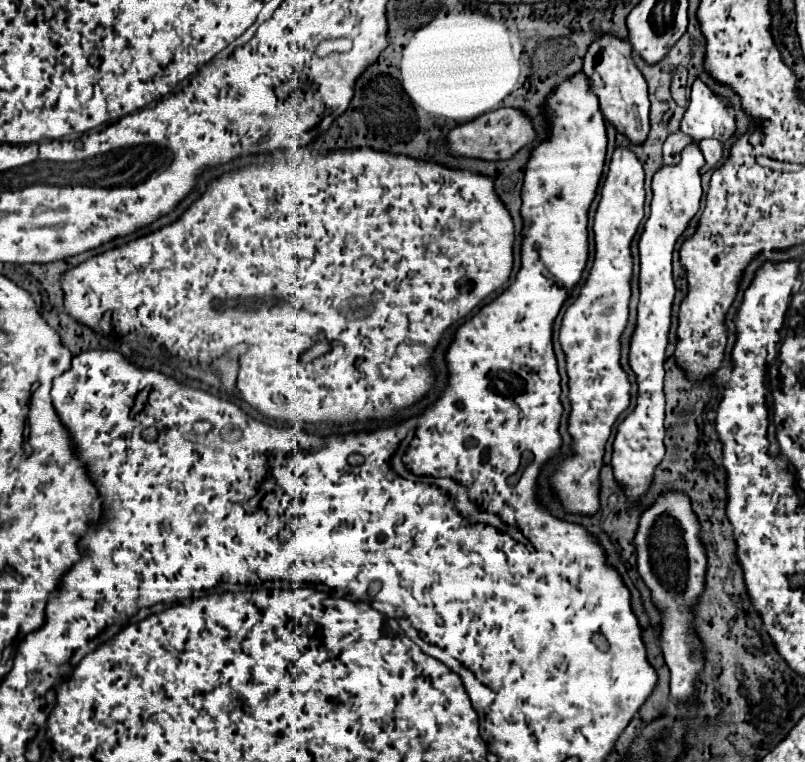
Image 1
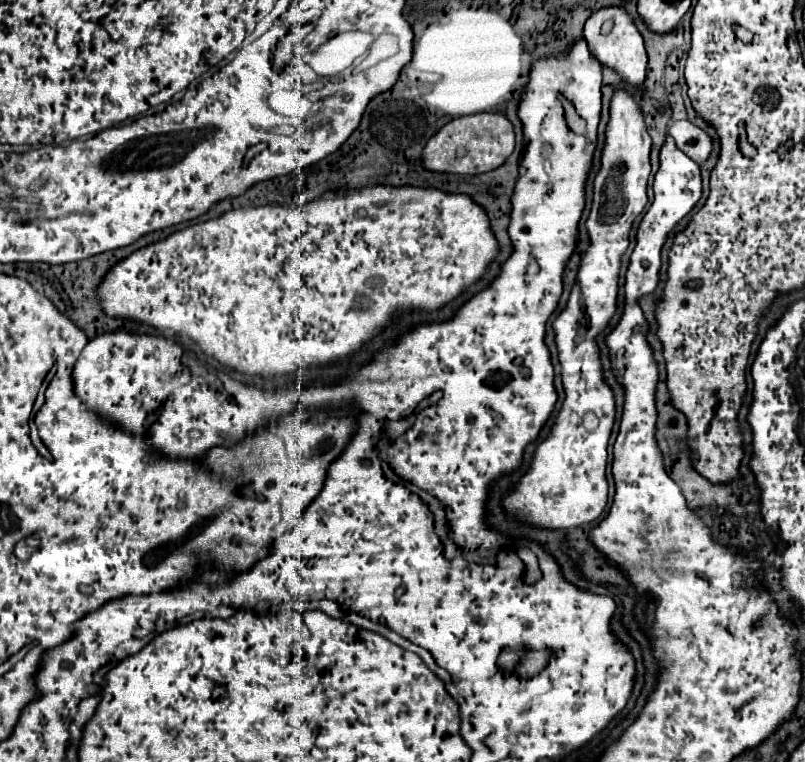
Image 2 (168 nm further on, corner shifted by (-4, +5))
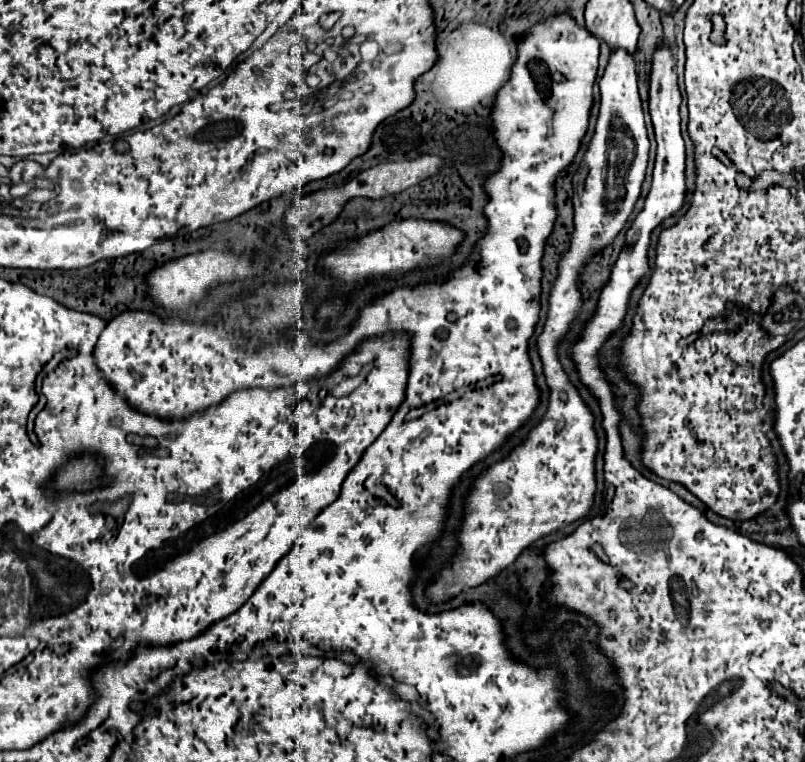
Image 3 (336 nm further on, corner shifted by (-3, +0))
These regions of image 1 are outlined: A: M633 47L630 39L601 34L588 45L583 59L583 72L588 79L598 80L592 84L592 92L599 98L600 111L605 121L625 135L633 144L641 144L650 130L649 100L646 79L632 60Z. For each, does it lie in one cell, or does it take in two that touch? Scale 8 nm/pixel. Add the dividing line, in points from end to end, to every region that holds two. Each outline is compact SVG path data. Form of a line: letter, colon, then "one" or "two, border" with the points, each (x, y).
A: one

